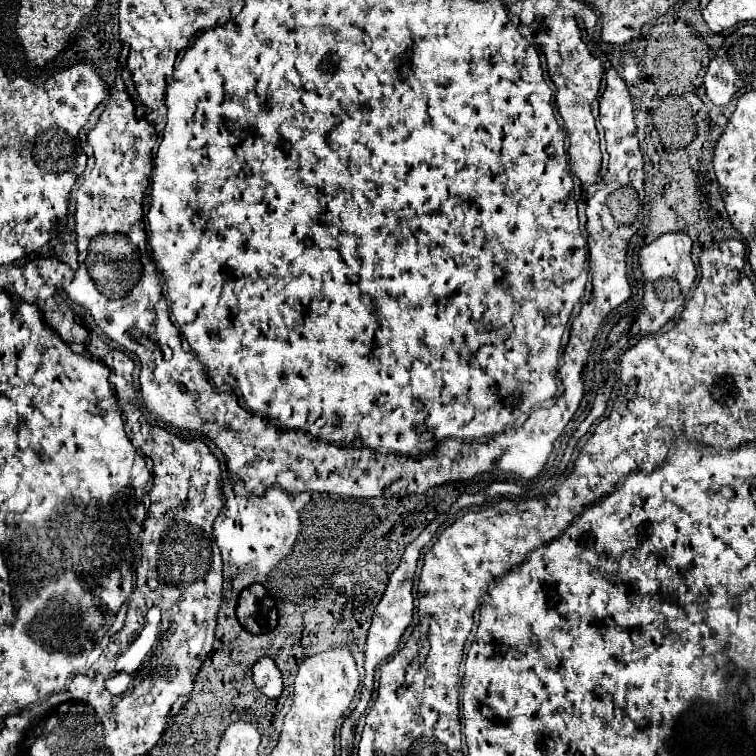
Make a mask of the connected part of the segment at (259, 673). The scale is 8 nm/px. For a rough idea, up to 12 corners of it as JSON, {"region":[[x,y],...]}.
{"region":[[264,656],[252,666],[256,688],[268,696],[282,694],[282,674]]}

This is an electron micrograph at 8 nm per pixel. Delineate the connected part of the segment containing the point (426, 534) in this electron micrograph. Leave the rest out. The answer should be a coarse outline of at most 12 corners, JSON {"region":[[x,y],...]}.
{"region":[[440,515],[404,550],[368,630],[363,683],[412,622],[412,578]]}

